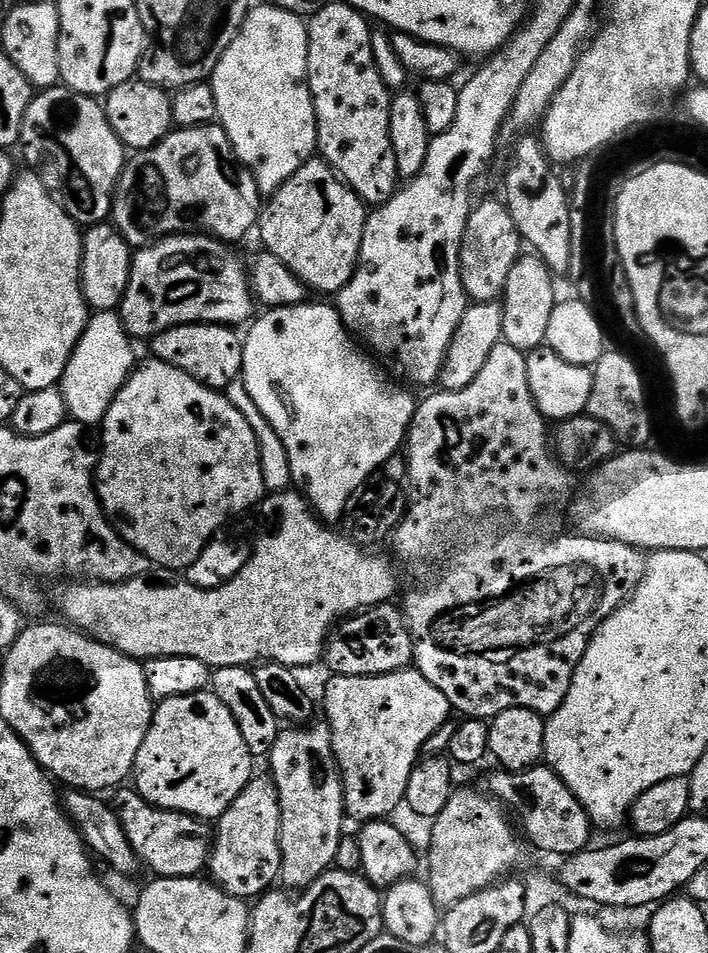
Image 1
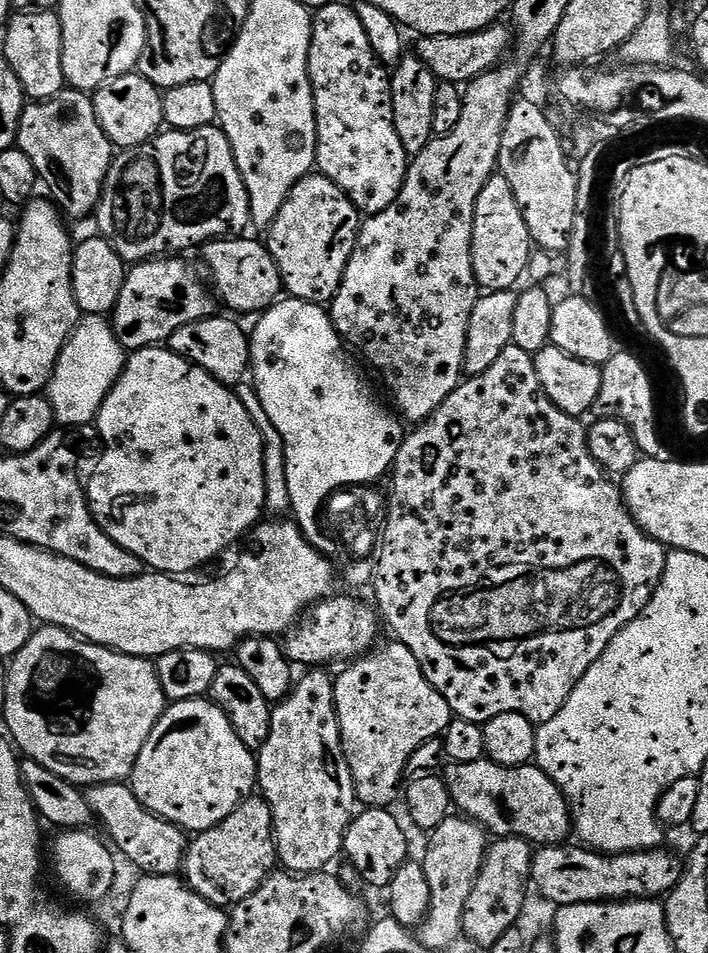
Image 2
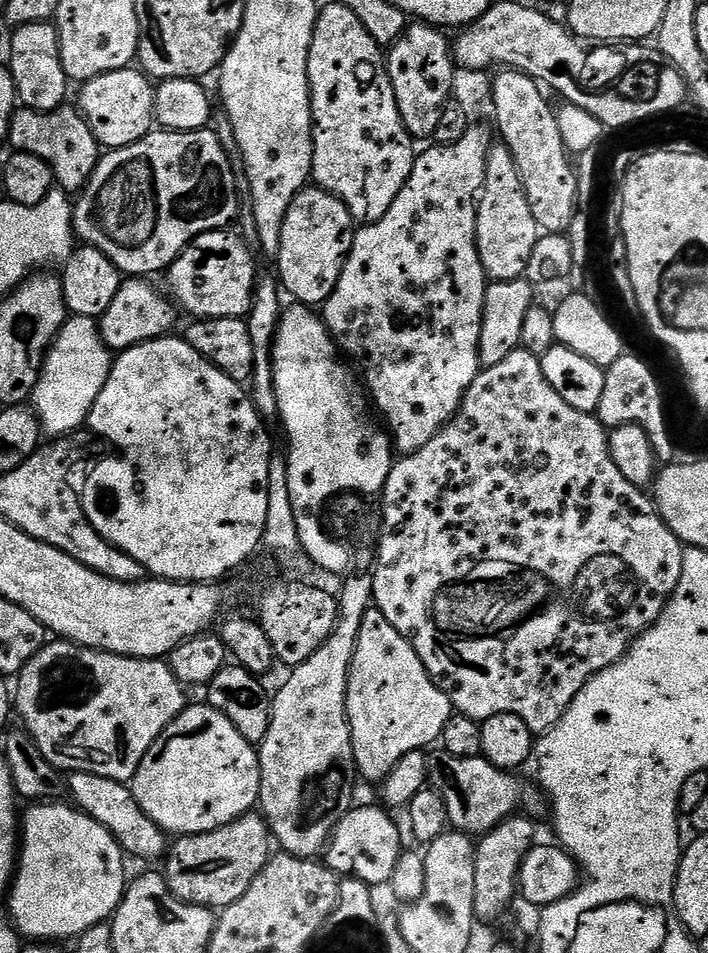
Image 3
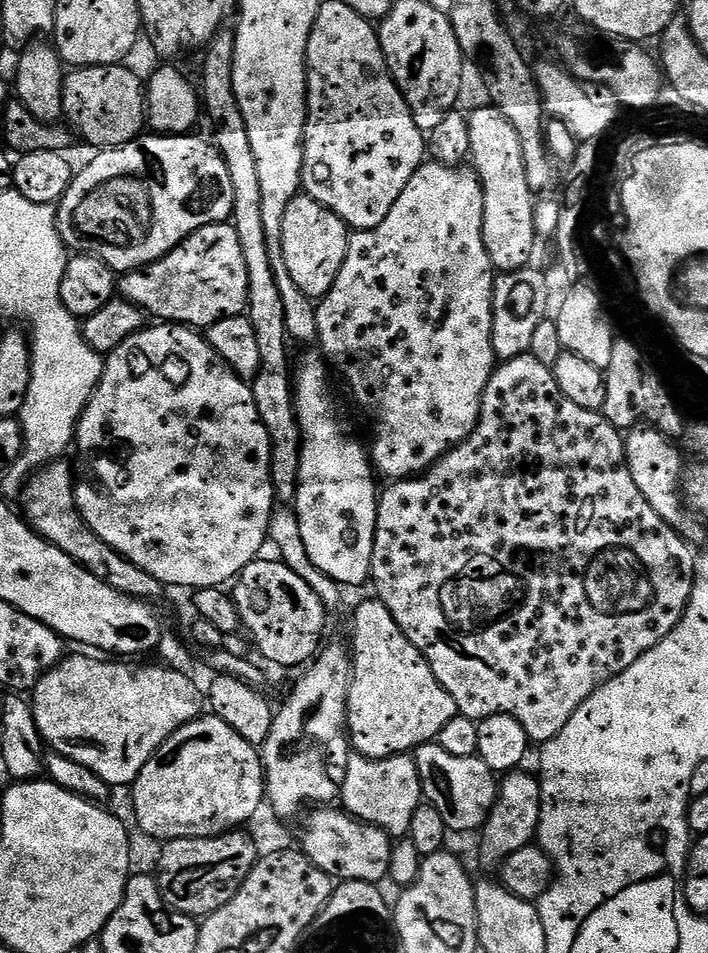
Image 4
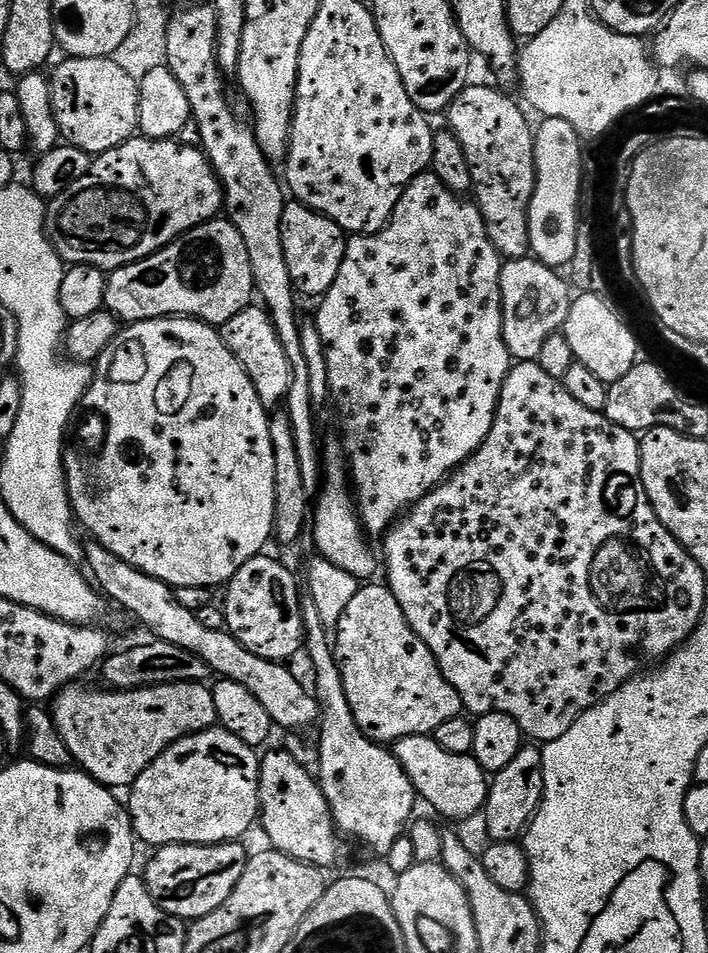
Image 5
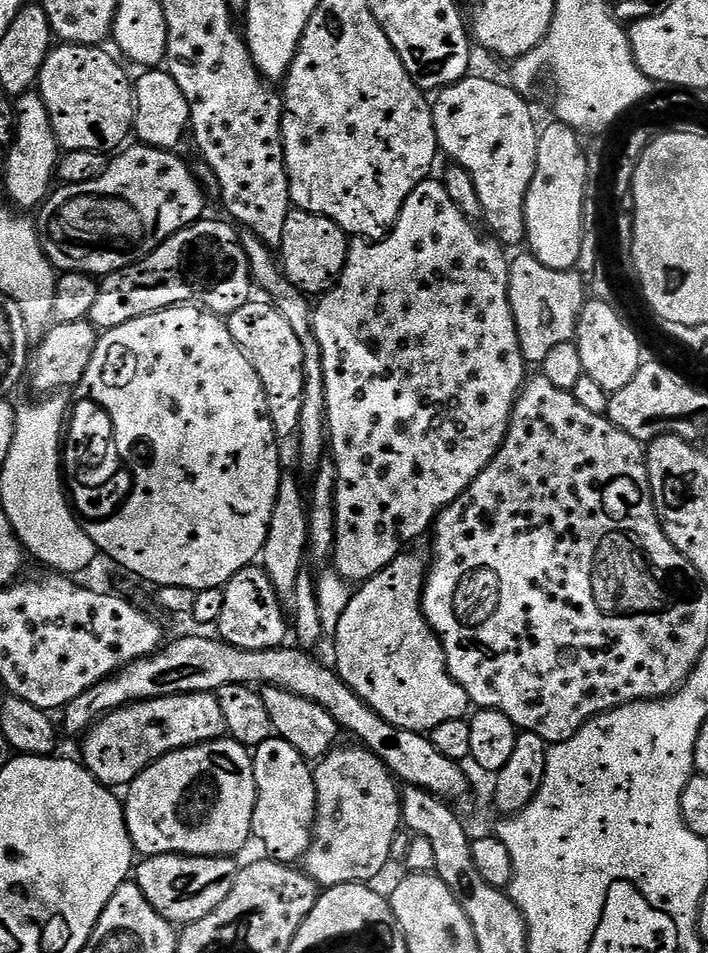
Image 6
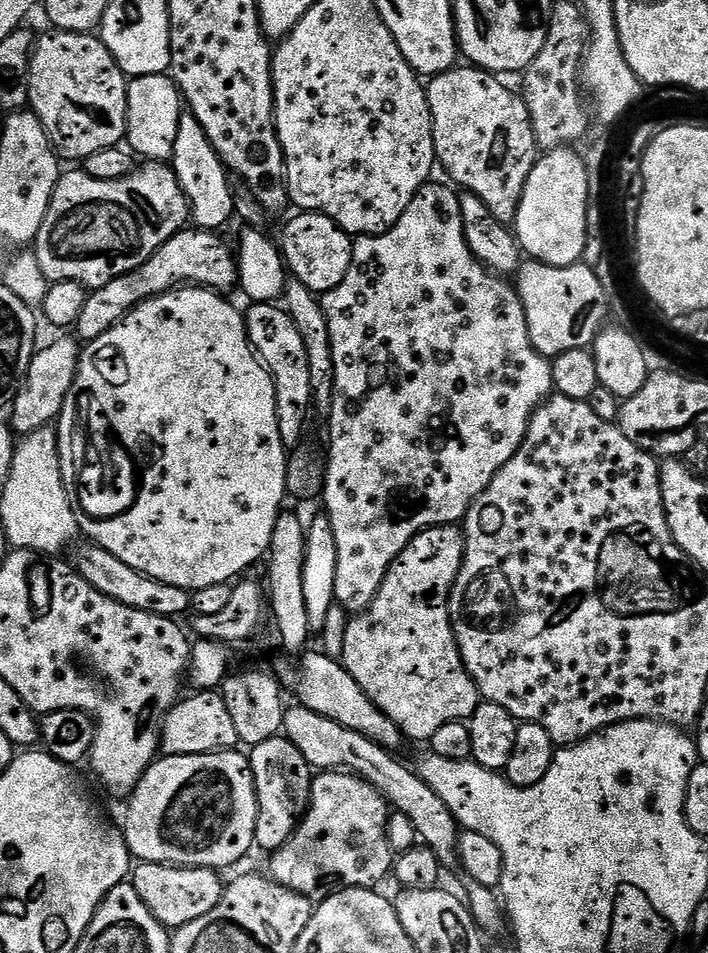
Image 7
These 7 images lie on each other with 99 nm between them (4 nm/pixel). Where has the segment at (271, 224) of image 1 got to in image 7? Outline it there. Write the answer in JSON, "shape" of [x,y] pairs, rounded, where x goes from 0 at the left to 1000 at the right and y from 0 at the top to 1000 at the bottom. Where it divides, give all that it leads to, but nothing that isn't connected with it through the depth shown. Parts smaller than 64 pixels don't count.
{"shape":[[[453,222],[418,225],[418,228],[403,237],[401,244],[393,248],[393,259],[405,284],[417,294],[427,296],[427,300],[448,308],[472,304],[472,300],[477,300],[483,292],[489,292],[489,283],[494,283],[497,274],[499,255],[499,249]]]}

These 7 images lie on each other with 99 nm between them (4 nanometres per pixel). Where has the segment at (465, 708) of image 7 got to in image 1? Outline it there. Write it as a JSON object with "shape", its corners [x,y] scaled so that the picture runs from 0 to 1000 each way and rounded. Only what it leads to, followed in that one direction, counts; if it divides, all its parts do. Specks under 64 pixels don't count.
{"shape":[[[586,700],[569,705],[552,705],[538,709],[476,709],[468,710],[458,726],[458,747],[463,764],[469,768],[469,782],[486,822],[486,846],[493,857],[507,863],[524,863],[552,857],[559,847],[571,844],[573,825],[579,812],[595,796],[602,779],[613,766],[634,759],[641,744],[638,738]]]}

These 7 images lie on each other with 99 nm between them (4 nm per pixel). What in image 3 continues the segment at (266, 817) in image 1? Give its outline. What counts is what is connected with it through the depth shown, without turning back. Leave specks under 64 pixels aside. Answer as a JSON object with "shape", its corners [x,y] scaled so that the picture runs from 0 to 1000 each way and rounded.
{"shape":[[[371,855],[339,856],[308,871],[253,878],[236,895],[237,912],[230,912],[229,918],[237,924],[243,939],[253,944],[315,955],[336,946],[336,942],[353,934],[353,925],[359,925],[363,917],[373,912],[386,890],[379,861]]]}

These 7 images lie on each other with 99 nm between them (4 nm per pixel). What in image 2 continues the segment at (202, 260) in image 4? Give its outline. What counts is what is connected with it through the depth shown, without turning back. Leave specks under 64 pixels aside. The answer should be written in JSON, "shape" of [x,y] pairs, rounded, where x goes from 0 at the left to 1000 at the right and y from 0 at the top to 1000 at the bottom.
{"shape":[[[345,250],[295,252],[287,257],[288,277],[294,280],[292,293],[314,319],[316,314],[319,322],[329,323],[333,327],[366,329],[397,314],[395,284],[369,253],[366,256],[362,252],[339,251]]]}

